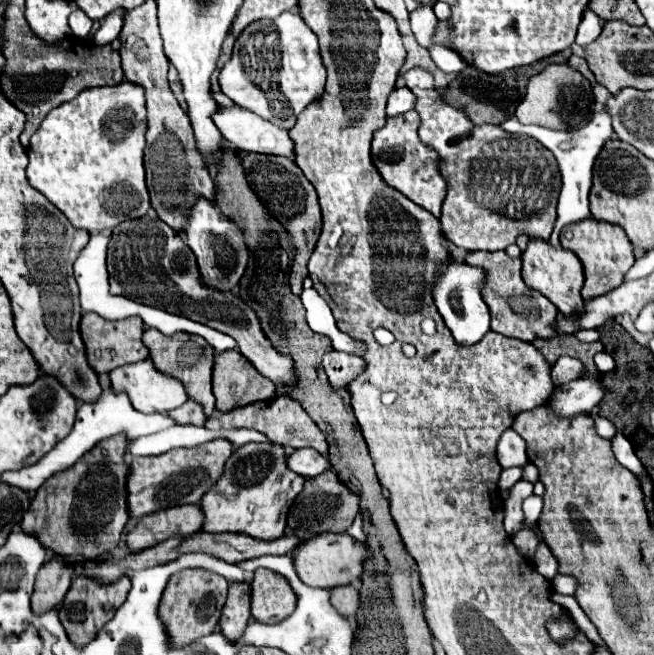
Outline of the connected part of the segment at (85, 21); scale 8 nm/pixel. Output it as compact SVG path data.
M77 9L77 11L73 11L73 13L69 15L69 27L71 27L71 31L73 31L75 37L83 39L83 37L87 37L87 33L91 31L93 21L91 21L81 9Z

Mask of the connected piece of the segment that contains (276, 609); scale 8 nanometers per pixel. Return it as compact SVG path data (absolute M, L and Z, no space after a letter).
M257 569L251 581L251 617L257 623L279 623L295 611L295 593L289 583L269 571Z

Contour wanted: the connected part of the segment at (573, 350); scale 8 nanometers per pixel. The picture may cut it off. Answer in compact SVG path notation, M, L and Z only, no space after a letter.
M555 335L555 339L535 339L533 345L543 353L543 357L547 359L549 365L553 365L557 361L557 357L561 357L561 355L579 357L583 361L585 369L587 369L585 377L597 375L597 369L595 369L595 363L593 363L593 355L603 351L603 345L599 341L581 343L573 335Z

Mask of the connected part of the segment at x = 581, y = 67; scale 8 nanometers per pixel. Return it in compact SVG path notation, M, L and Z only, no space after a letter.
M572 55L568 59L568 64L571 67L574 67L577 69L581 74L584 75L586 79L589 79L589 83L595 87L597 83L595 83L595 77L593 77L592 71L589 69L588 64L584 58L581 58L579 56Z

